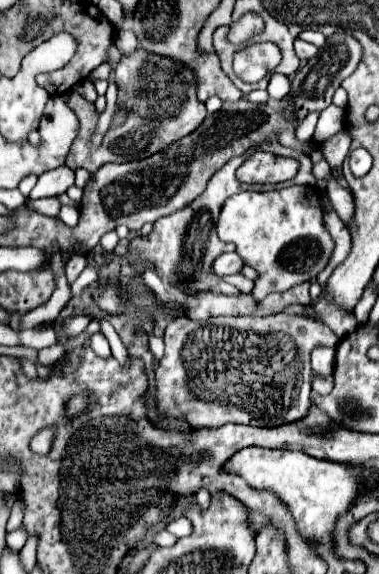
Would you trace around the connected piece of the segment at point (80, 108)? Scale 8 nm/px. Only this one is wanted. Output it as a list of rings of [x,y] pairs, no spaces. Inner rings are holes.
[[[137,48],[133,54],[125,54],[121,58],[117,66],[117,80],[121,80],[121,94],[117,96],[117,104],[123,104],[129,112],[123,126],[119,126],[117,130],[107,130],[101,146],[95,146],[91,142],[99,120],[95,104],[87,102],[77,92],[69,94],[67,104],[73,108],[81,124],[79,136],[75,138],[65,162],[69,168],[85,168],[95,174],[103,164],[109,162],[143,160],[171,146],[179,138],[191,134],[207,116],[205,104],[197,100],[197,84],[191,68],[175,64],[175,60],[155,56],[155,52],[143,52],[141,48]]]

